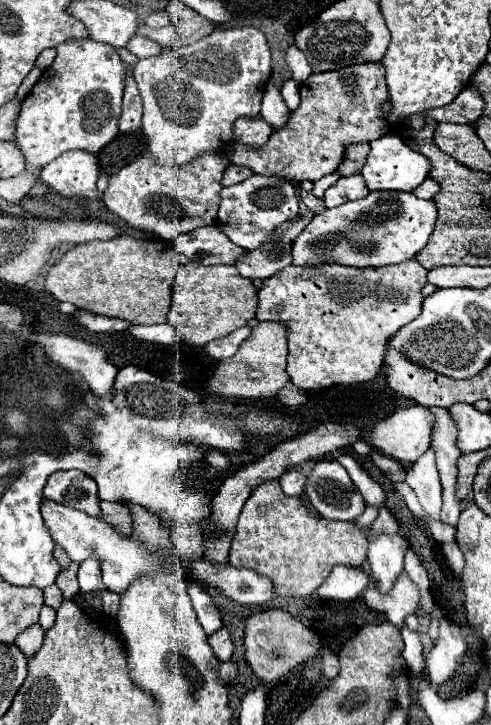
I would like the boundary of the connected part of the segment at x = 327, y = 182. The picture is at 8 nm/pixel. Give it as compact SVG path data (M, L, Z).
M332 173L332 175L328 175L328 177L322 177L320 181L316 181L314 183L314 189L312 189L312 193L316 195L316 197L320 197L322 199L322 195L324 195L324 191L334 183L338 179L338 173Z

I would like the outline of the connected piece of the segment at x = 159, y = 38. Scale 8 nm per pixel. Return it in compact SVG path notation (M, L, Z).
M172 23L166 25L166 27L160 27L160 29L152 29L152 27L146 27L146 25L140 25L138 35L142 37L148 37L160 45L170 45L174 39L176 39L176 29L172 29Z

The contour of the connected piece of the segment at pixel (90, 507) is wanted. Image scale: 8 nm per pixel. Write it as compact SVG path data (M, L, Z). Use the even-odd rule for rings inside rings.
M78 469L52 473L44 485L44 497L70 505L94 517L100 515L100 507L98 507L100 499L98 499L96 481L90 475L80 473Z

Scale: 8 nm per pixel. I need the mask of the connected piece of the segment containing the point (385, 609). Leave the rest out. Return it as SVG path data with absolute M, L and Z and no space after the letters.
M402 571L388 593L380 595L376 589L366 589L362 593L362 599L366 601L368 607L382 611L396 629L402 629L404 619L416 613L420 603L420 593L416 583L412 583L412 579Z

